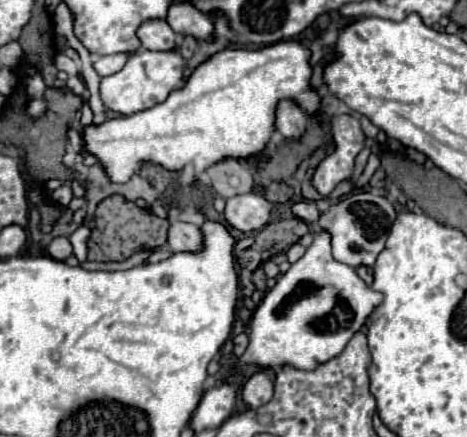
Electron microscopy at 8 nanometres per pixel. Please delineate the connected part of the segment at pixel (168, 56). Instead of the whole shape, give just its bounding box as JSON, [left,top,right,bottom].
[101,47,187,115]

